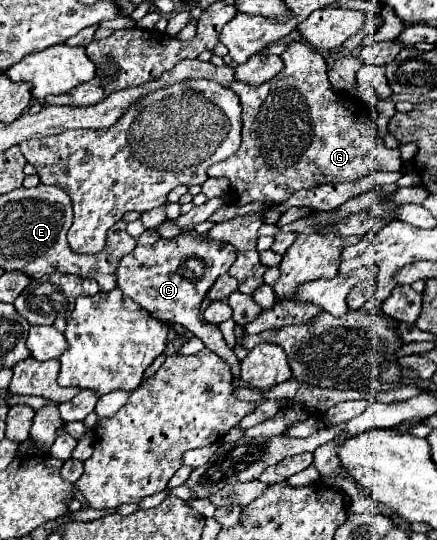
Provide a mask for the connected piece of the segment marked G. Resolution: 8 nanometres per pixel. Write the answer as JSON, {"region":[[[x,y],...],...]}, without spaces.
{"region":[[[292,42],[282,54],[288,64],[272,82],[252,90],[242,82],[234,82],[228,88],[240,98],[242,106],[242,144],[234,156],[208,168],[208,176],[226,176],[230,180],[230,196],[236,206],[250,202],[284,202],[302,188],[314,188],[320,184],[354,182],[376,170],[398,172],[402,168],[398,148],[388,150],[380,144],[376,130],[376,112],[364,102],[350,102],[332,90],[326,76],[326,60],[304,42]]]}

